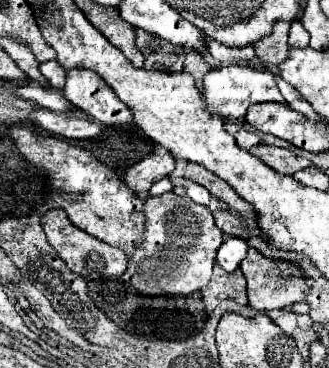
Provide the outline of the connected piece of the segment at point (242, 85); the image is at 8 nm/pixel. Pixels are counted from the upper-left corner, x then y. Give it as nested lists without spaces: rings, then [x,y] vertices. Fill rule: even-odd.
[[[226,66],[226,68],[218,68],[218,70],[208,72],[204,76],[202,98],[204,98],[206,106],[210,108],[210,112],[216,116],[222,116],[224,120],[244,118],[246,110],[258,102],[280,102],[280,104],[284,104],[284,96],[280,94],[280,90],[276,86],[274,74],[256,70],[256,68],[248,68],[248,66]]]

